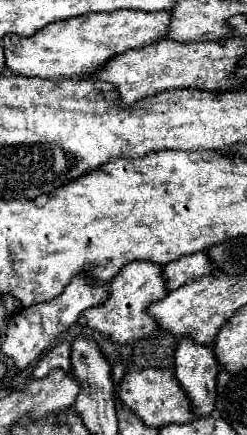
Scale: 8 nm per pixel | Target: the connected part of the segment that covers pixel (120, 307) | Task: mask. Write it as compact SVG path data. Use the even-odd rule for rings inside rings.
M131 262L107 284L107 290L109 294L103 304L89 308L81 314L87 328L99 332L101 336L105 336L117 346L147 338L157 328L155 322L147 316L147 306L151 302L161 300L167 294L163 276L161 276L161 266L151 264L151 262Z

